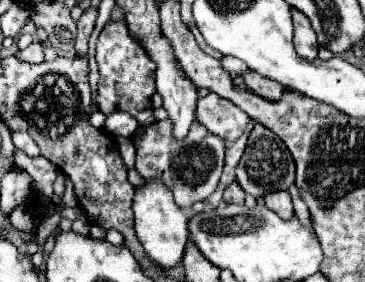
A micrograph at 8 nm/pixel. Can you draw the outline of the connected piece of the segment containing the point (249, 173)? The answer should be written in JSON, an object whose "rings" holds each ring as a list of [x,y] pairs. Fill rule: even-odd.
{"rings":[[[255,124],[249,134],[247,148],[237,166],[237,182],[245,190],[245,194],[251,194],[255,198],[263,198],[267,196],[267,192],[289,190],[295,184],[295,160],[291,152],[283,144],[283,140],[279,140],[279,136],[275,136],[261,124]]]}

